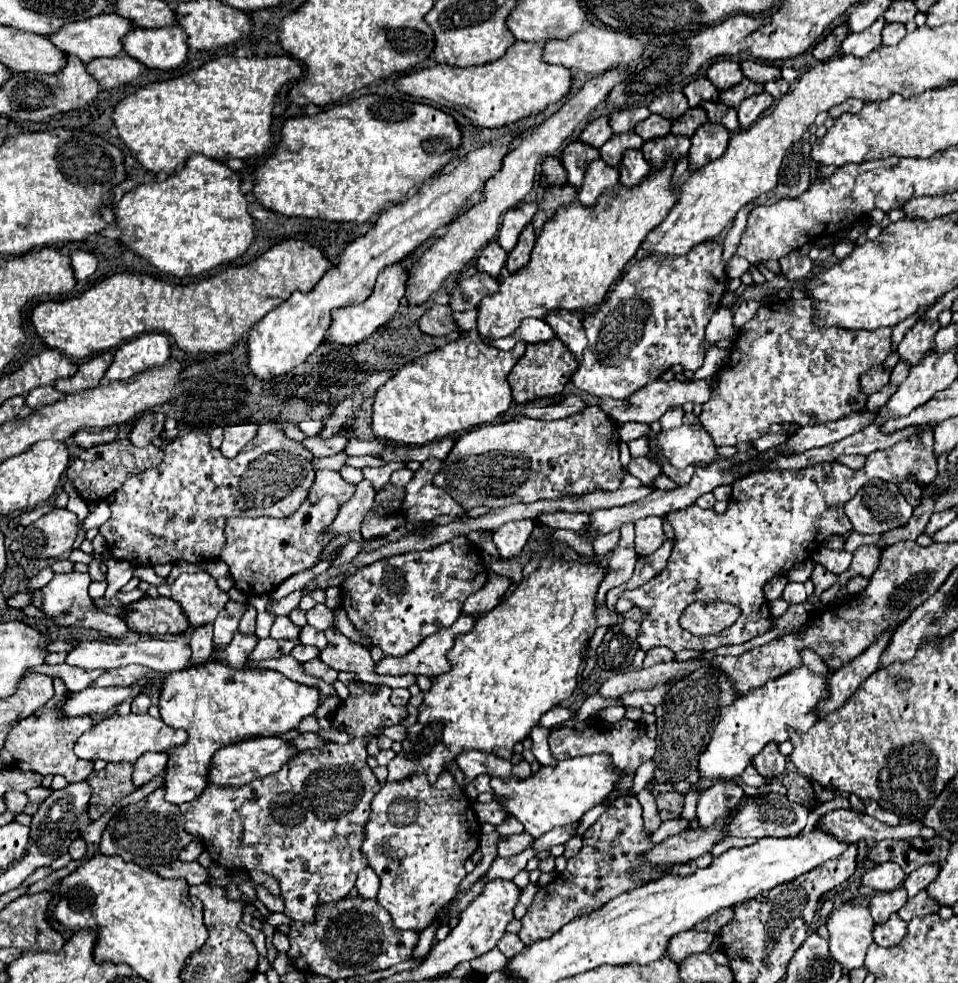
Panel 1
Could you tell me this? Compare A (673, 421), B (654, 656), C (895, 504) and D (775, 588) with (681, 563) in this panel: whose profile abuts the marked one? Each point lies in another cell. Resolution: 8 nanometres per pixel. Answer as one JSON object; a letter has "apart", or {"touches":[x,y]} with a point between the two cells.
{"A":"apart","B":{"touches":[662,646]},"C":{"touches":[857,492]},"D":{"touches":[766,584]}}

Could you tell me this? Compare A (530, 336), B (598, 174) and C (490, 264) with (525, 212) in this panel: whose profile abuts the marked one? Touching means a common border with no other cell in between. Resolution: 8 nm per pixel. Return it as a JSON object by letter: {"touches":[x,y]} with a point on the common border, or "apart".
{"A":"apart","B":"apart","C":{"touches":[502,246]}}

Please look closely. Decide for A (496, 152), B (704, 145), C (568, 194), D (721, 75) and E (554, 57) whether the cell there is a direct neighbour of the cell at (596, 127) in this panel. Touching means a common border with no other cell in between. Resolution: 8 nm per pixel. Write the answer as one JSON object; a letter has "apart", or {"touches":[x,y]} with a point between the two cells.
{"A":"apart","B":"apart","C":"apart","D":"apart","E":"apart"}

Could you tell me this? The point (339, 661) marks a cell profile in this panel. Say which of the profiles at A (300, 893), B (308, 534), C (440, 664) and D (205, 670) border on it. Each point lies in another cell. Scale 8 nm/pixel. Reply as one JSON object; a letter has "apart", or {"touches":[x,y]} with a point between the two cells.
{"A":{"touches":[384,684]},"B":"apart","C":{"touches":[391,674]},"D":"apart"}

